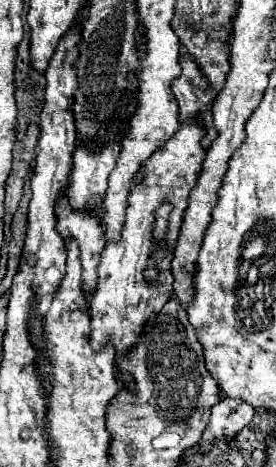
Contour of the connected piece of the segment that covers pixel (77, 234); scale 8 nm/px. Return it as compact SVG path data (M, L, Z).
M61 194L55 204L57 230L65 240L75 240L81 250L83 264L83 290L87 298L97 286L97 264L101 260L101 250L105 248L105 232L101 220L93 214L79 214L79 210L69 210L67 194Z

